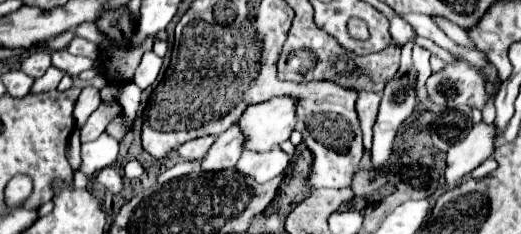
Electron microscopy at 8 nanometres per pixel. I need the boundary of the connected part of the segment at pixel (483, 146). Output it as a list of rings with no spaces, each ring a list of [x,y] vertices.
[[[481,120],[479,124],[473,124],[473,130],[461,140],[457,146],[451,146],[447,152],[447,168],[445,168],[445,180],[449,188],[455,188],[455,184],[467,176],[473,168],[483,164],[497,148],[497,132],[493,132],[493,124],[487,124]]]

